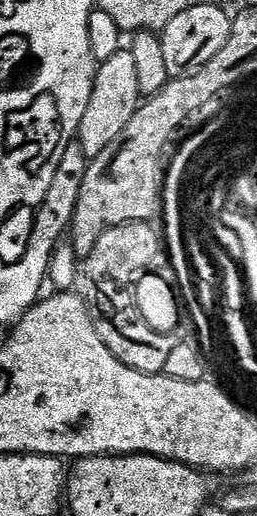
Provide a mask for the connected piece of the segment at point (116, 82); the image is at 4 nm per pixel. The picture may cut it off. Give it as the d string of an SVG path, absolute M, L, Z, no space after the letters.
M124 47L117 55L98 62L93 91L89 95L89 107L85 107L85 115L77 134L77 143L82 146L88 159L101 155L109 143L119 138L121 131L129 127L129 119L133 119L140 104L137 62L133 59L130 48Z

